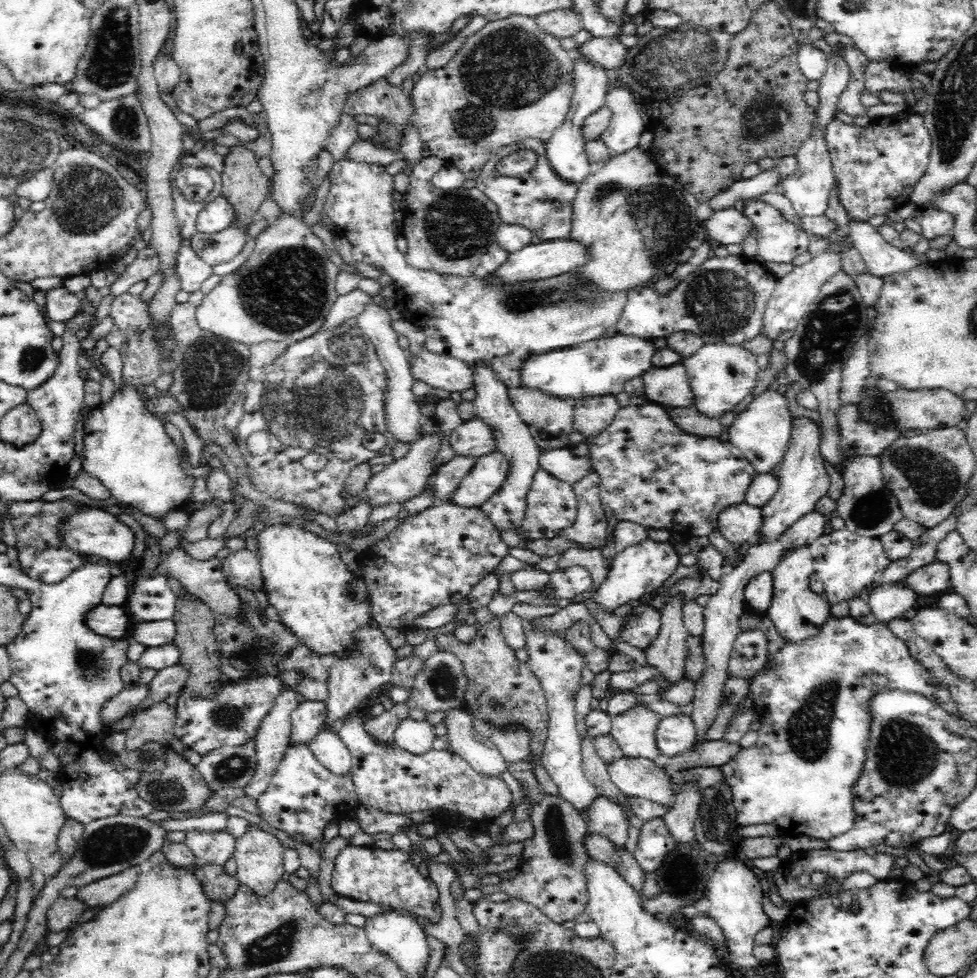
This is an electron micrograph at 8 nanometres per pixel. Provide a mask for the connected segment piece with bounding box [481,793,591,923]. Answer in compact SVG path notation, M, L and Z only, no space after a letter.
M545 793L538 804L532 807L534 826L532 838L524 841L522 865L519 873L509 881L482 886L482 893L504 892L511 898L534 905L548 915L551 921L561 923L574 921L578 914L587 912L589 903L587 872L584 867L591 860L585 848L585 839L590 829L587 820L578 813L576 807L566 799Z

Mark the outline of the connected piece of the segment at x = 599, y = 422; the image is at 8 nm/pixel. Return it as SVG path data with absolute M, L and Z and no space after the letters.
M614 395L582 397L576 402L573 429L586 439L606 430L621 408Z

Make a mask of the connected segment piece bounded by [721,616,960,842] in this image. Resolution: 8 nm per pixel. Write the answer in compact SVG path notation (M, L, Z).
M830 616L816 636L779 648L773 665L766 664L757 670L750 682L753 710L764 719L757 741L748 748L741 748L730 762L721 766L732 791L740 826L776 824L785 837L802 835L826 842L850 831L857 820L852 786L864 770L870 742L870 700L878 692L903 690L922 694L937 702L948 714L960 717L948 687L932 683L930 678L932 673L912 657L908 645L884 623L866 625L852 617Z

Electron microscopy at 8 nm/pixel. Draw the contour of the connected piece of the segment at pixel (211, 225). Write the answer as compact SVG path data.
M221 194L209 201L197 216L197 231L214 234L230 227L233 219L232 205Z

